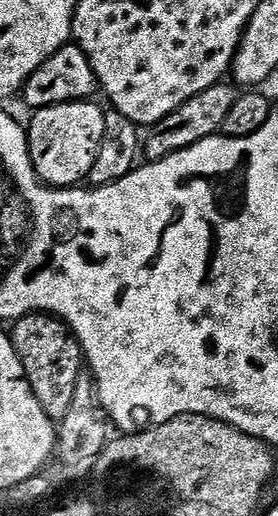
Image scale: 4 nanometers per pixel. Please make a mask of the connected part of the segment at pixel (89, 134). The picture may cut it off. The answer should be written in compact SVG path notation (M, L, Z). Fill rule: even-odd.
M93 99L39 108L28 123L26 141L38 179L51 188L73 188L87 179L104 135L106 112Z

